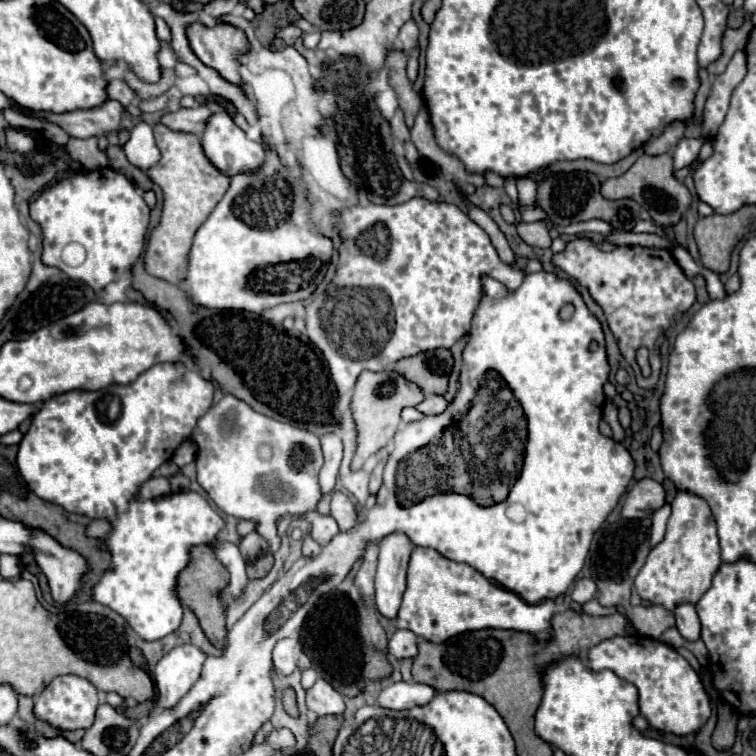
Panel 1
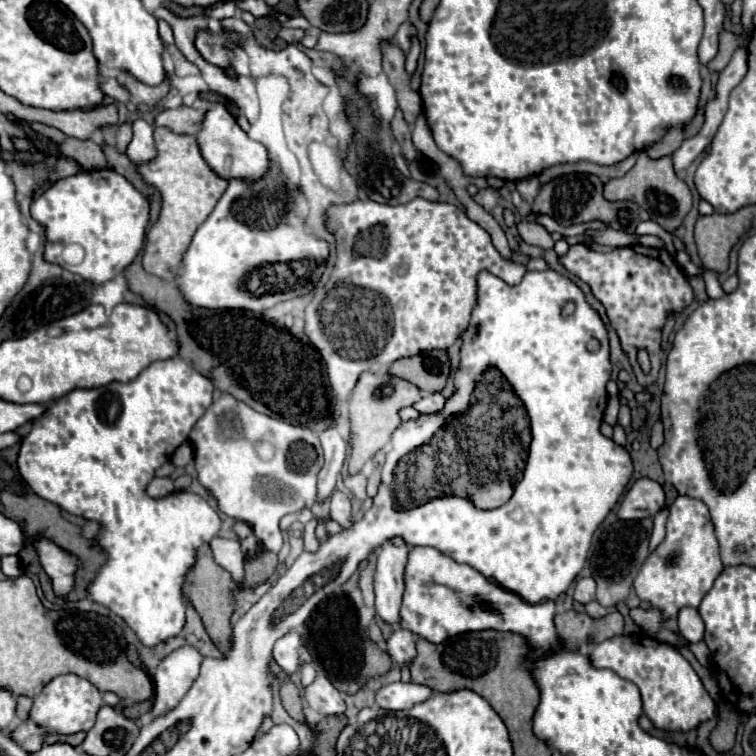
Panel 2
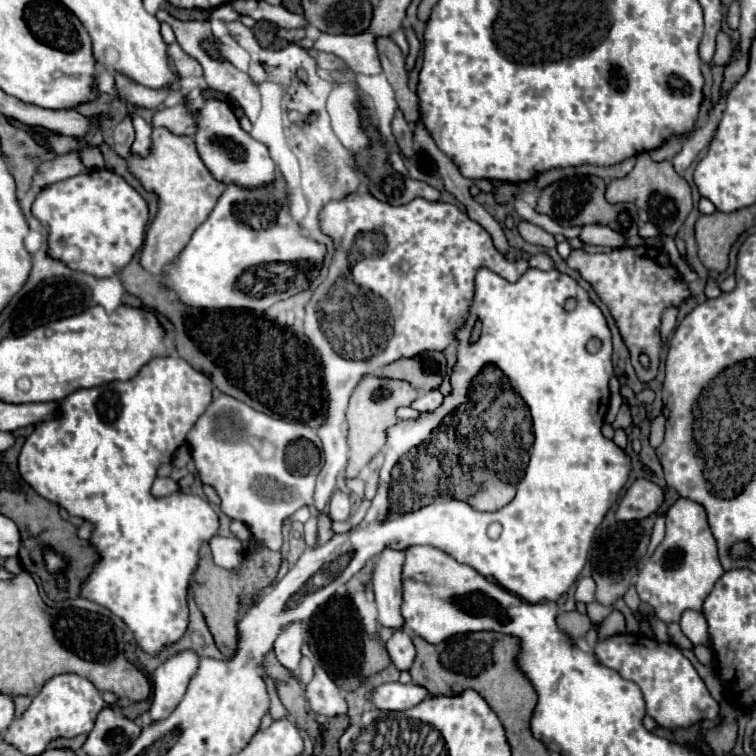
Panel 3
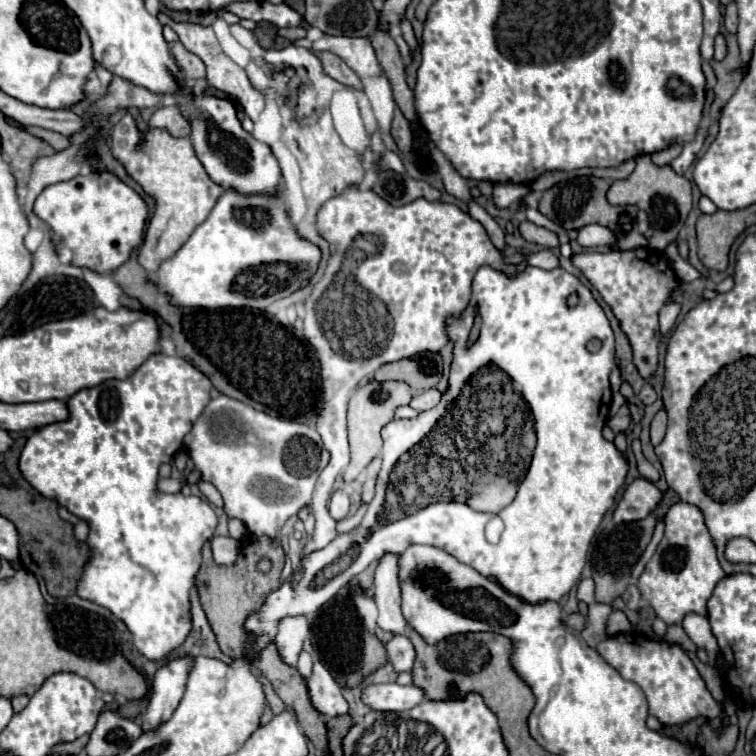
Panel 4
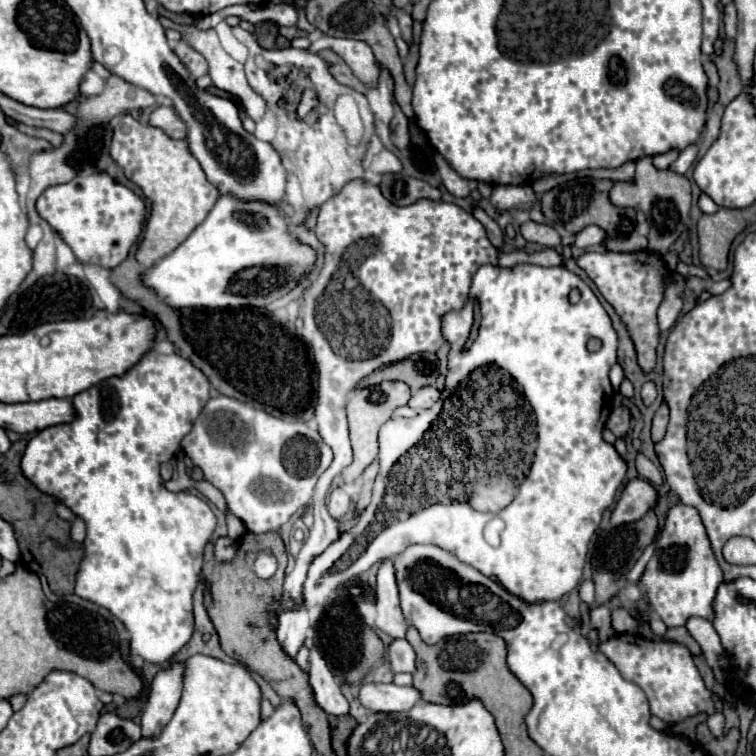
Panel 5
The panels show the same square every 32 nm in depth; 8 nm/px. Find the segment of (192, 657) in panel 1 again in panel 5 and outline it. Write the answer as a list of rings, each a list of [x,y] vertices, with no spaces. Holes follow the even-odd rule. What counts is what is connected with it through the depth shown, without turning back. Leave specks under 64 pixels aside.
[[[174,664],[154,676],[140,722],[144,738],[156,738],[156,734],[160,734],[160,730],[170,722],[182,696],[182,674],[184,664]]]

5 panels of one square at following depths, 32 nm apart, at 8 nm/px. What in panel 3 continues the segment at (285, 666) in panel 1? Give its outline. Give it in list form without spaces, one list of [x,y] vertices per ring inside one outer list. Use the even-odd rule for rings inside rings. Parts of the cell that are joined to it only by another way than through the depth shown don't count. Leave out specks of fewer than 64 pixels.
[[[290,622],[288,626],[284,626],[282,634],[276,638],[274,642],[274,652],[280,660],[282,666],[286,666],[288,670],[296,670],[300,656],[302,656],[302,644],[304,644],[304,624],[302,622]]]

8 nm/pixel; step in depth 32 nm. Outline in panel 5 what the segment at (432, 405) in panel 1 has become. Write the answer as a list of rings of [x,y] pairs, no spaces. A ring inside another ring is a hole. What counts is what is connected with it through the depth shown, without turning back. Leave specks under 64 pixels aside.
[[[424,386],[416,390],[408,402],[410,408],[430,408],[440,398],[440,392],[434,386]]]

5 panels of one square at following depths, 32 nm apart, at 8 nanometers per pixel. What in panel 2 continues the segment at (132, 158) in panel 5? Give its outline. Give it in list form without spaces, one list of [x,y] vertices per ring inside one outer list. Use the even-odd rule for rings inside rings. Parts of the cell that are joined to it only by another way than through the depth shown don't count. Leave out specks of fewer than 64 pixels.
[[[118,124],[118,130],[116,130],[116,150],[118,152],[126,152],[130,140],[132,140],[132,126],[130,124]],[[154,128],[154,144],[158,156],[146,164],[134,164],[142,180],[154,186],[162,196],[162,210],[158,220],[152,224],[146,236],[146,246],[142,254],[142,266],[148,274],[154,274],[162,280],[172,280],[174,272],[180,266],[182,254],[186,252],[196,228],[208,218],[216,202],[224,194],[228,182],[218,178],[204,158],[200,156],[198,142],[194,136],[174,134],[168,128]]]

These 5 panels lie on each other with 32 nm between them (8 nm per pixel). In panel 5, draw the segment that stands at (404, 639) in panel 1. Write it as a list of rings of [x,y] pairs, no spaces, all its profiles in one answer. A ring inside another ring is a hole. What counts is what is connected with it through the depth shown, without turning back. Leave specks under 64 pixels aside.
[[[394,640],[388,648],[392,672],[414,672],[416,670],[416,652],[406,640]]]

